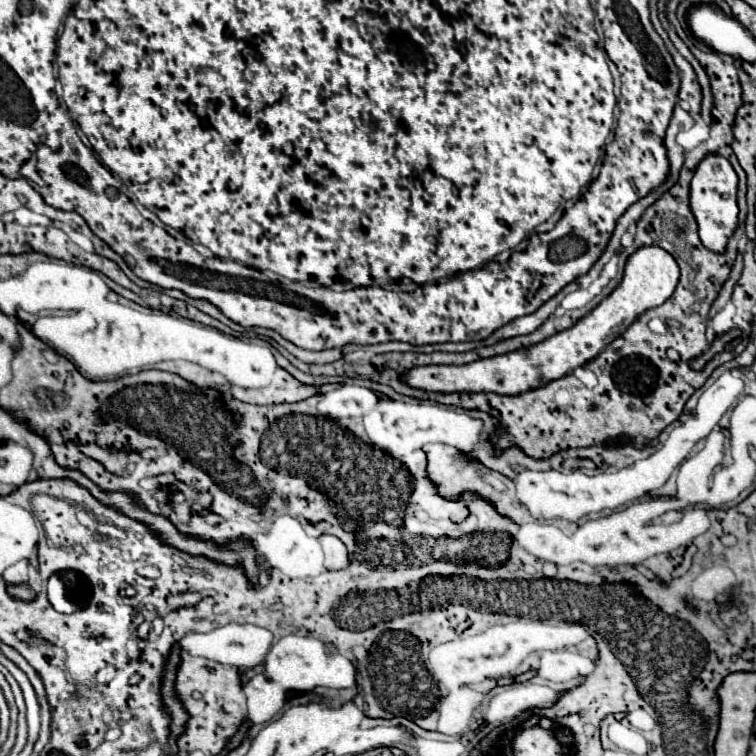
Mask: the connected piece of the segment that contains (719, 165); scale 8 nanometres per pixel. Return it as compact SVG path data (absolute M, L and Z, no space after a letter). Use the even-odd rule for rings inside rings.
M715 153L707 155L695 169L695 175L689 185L689 207L695 215L699 237L703 245L711 251L723 253L729 237L733 235L737 227L737 173L733 171L731 163L725 157L719 157Z

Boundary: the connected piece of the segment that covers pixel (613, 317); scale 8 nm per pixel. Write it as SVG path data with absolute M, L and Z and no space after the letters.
M645 245L639 247L635 253L629 255L625 265L623 281L607 295L591 313L579 319L573 327L555 333L553 337L515 353L505 353L489 359L479 359L467 365L427 365L415 367L405 373L405 381L411 387L419 387L425 391L493 391L499 395L519 395L527 389L547 383L549 379L563 377L577 369L579 365L593 359L603 347L607 347L615 337L619 337L643 311L665 303L679 281L679 265L665 249L659 245Z

